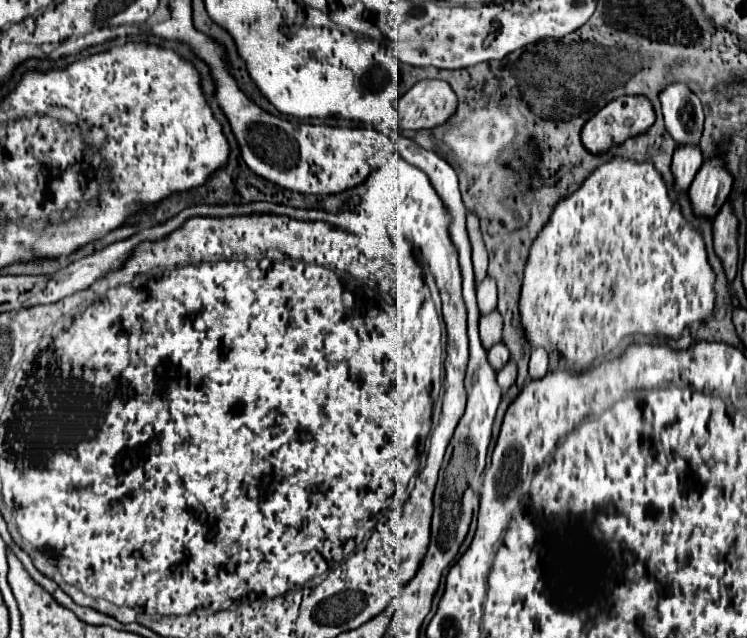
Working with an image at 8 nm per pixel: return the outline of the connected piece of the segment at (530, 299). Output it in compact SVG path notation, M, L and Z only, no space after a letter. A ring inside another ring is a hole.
M612 157L608 163L602 163L600 167L596 167L584 179L584 183L578 187L578 191L574 191L572 195L562 197L554 205L548 223L540 229L538 237L534 239L534 243L530 247L526 267L524 267L524 281L522 281L520 303L518 303L520 333L532 347L542 347L550 355L558 353L560 363L568 365L568 369L572 369L572 371L582 371L582 369L590 367L596 359L612 353L624 341L624 337L628 337L628 335L640 333L640 335L646 335L646 337L680 339L684 335L686 327L690 327L690 331L696 333L714 313L714 307L716 307L714 279L716 277L714 277L714 271L712 271L712 267L708 263L708 257L706 257L702 233L686 221L686 217L682 215L680 203L670 199L668 185L662 179L662 173L654 167L654 163L652 161L636 161L636 159L628 159L628 157Z

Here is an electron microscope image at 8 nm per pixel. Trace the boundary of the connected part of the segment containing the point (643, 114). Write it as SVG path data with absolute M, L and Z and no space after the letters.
M624 95L614 101L610 101L606 107L602 107L594 117L590 117L582 129L582 141L592 153L608 151L614 143L622 143L628 137L636 133L644 133L648 125L654 121L654 107L648 97L644 95Z

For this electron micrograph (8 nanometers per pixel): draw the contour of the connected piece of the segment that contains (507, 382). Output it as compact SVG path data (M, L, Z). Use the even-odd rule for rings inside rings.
M508 361L508 363L498 371L496 381L498 381L500 389L506 393L506 391L508 391L508 387L512 385L512 381L516 381L516 367L512 365L512 361Z

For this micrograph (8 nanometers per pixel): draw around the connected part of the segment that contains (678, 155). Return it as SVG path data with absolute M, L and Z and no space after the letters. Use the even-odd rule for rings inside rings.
M686 143L676 149L674 159L672 159L672 173L676 179L676 189L690 187L702 161L704 161L704 157L702 157L702 149L698 143Z

